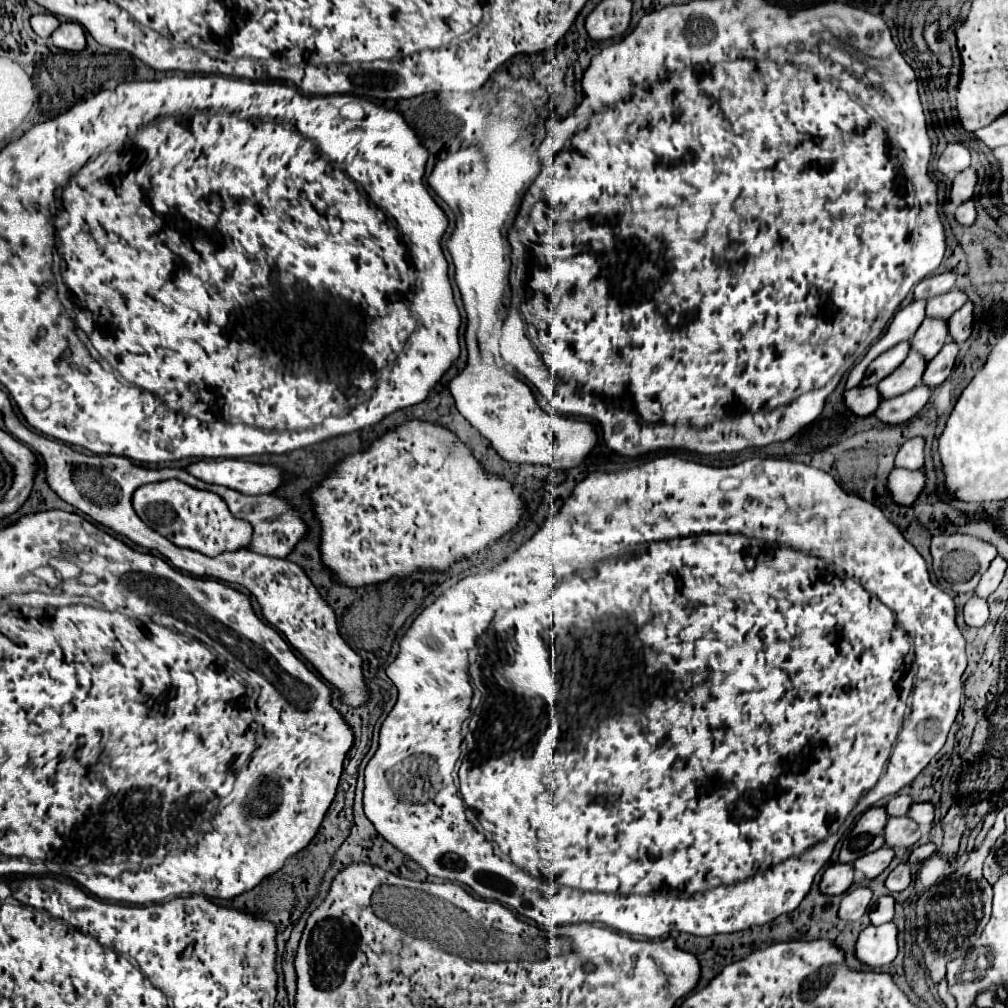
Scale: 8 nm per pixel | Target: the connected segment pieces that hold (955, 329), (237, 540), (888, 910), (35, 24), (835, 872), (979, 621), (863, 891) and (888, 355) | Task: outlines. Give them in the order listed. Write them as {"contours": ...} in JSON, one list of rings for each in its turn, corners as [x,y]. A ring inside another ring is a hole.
{"contours":[[[[972,303],[962,305],[950,319],[948,319],[948,333],[954,343],[962,343],[972,333]]],[[[178,479],[146,483],[138,487],[132,495],[132,505],[138,517],[148,527],[170,539],[174,545],[190,547],[206,555],[218,555],[222,551],[242,549],[248,545],[252,535],[252,525],[234,519],[232,513],[228,513],[226,503],[216,493],[194,489]]],[[[890,895],[880,897],[880,899],[870,907],[868,917],[870,917],[872,925],[882,925],[882,923],[892,921],[892,917],[894,917],[894,899],[892,899]]],[[[38,13],[38,15],[32,15],[30,25],[32,25],[32,29],[34,29],[40,37],[48,39],[48,37],[52,35],[52,31],[60,25],[60,21],[58,21],[58,17],[52,15],[52,13]]],[[[834,863],[824,871],[824,875],[820,879],[820,885],[818,885],[820,893],[824,893],[824,895],[842,895],[852,885],[852,877],[854,877],[852,865]]],[[[972,597],[964,605],[964,621],[970,627],[982,627],[988,621],[988,603],[980,597]]],[[[868,887],[854,889],[852,893],[844,895],[838,909],[838,917],[844,921],[858,921],[870,907],[870,901],[872,901],[872,891]]],[[[904,341],[904,343],[900,343],[900,345],[896,345],[896,347],[888,349],[888,351],[884,351],[882,355],[878,355],[878,357],[868,365],[866,375],[864,375],[862,383],[860,383],[860,387],[878,385],[888,373],[892,373],[892,371],[904,361],[904,357],[908,355],[908,351],[910,351],[910,343]]]]}

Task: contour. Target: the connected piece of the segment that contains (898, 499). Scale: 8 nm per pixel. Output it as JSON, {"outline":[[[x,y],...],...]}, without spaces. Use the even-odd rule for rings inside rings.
{"outline":[[[892,469],[888,475],[888,493],[896,505],[910,507],[924,487],[922,471],[908,469]]]}

